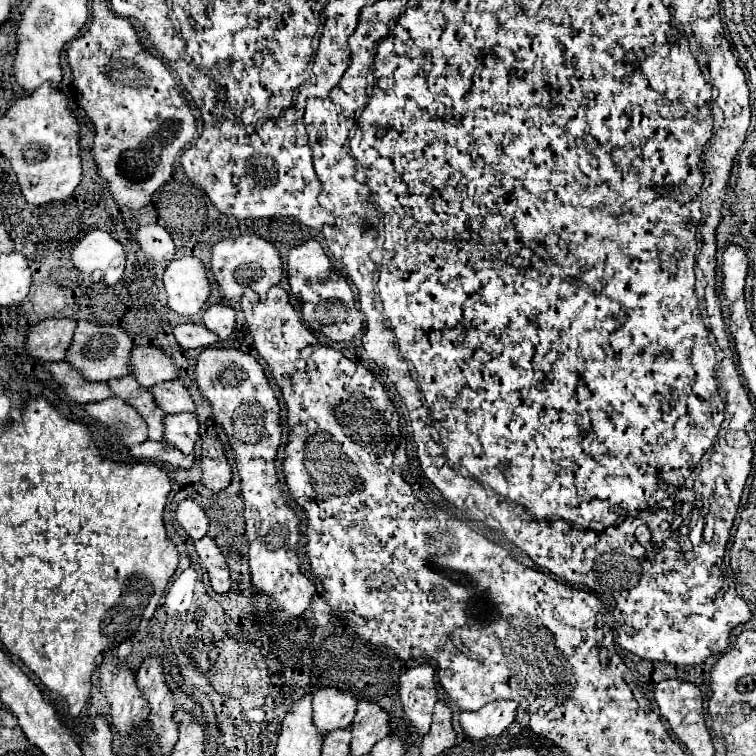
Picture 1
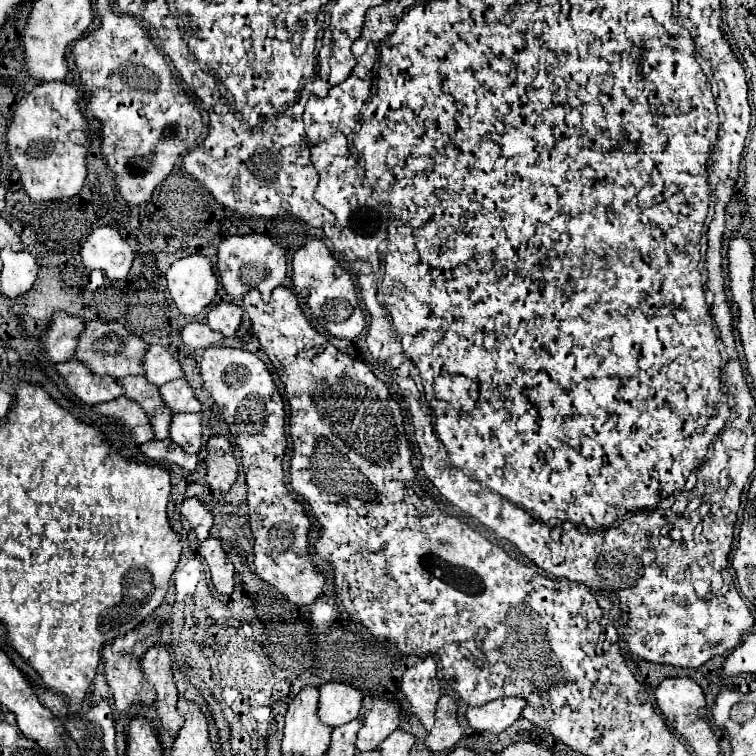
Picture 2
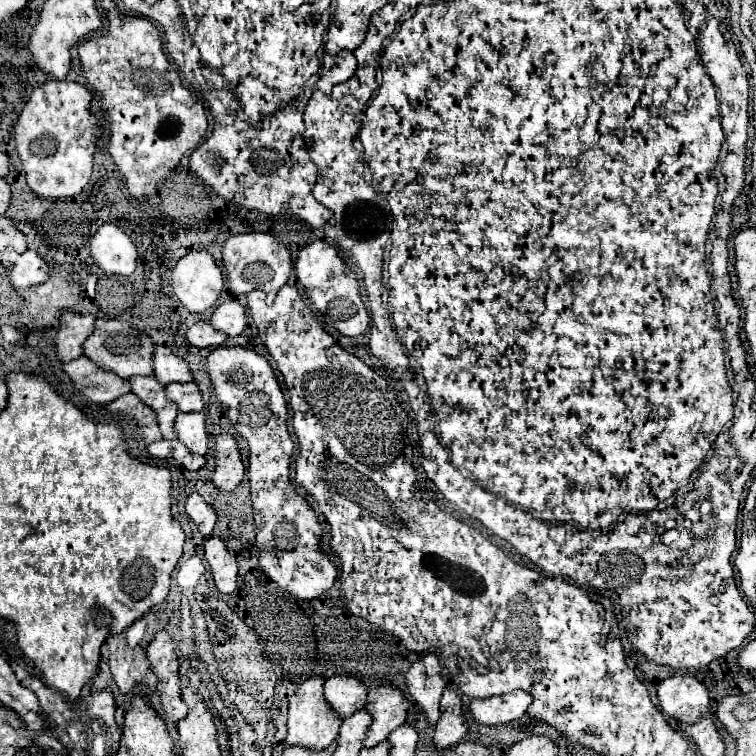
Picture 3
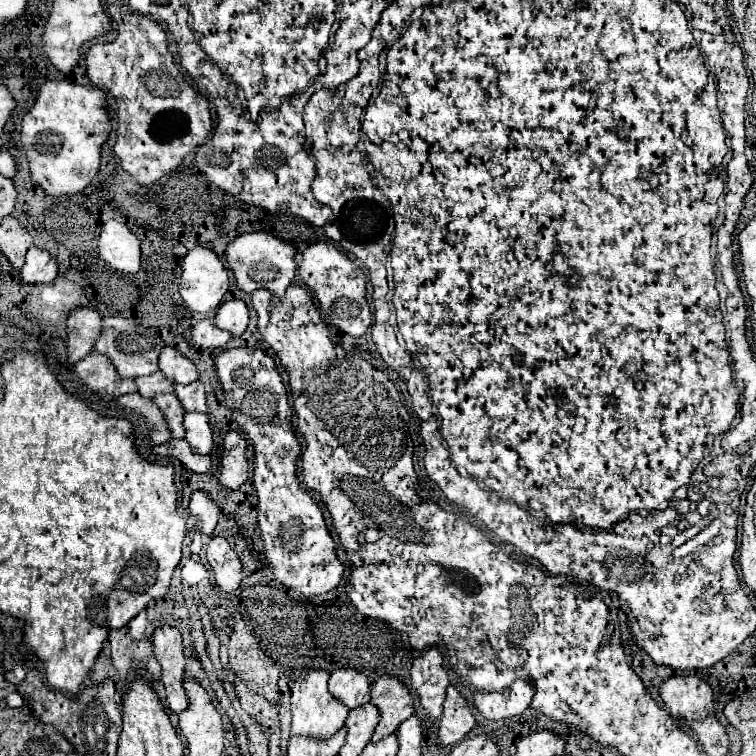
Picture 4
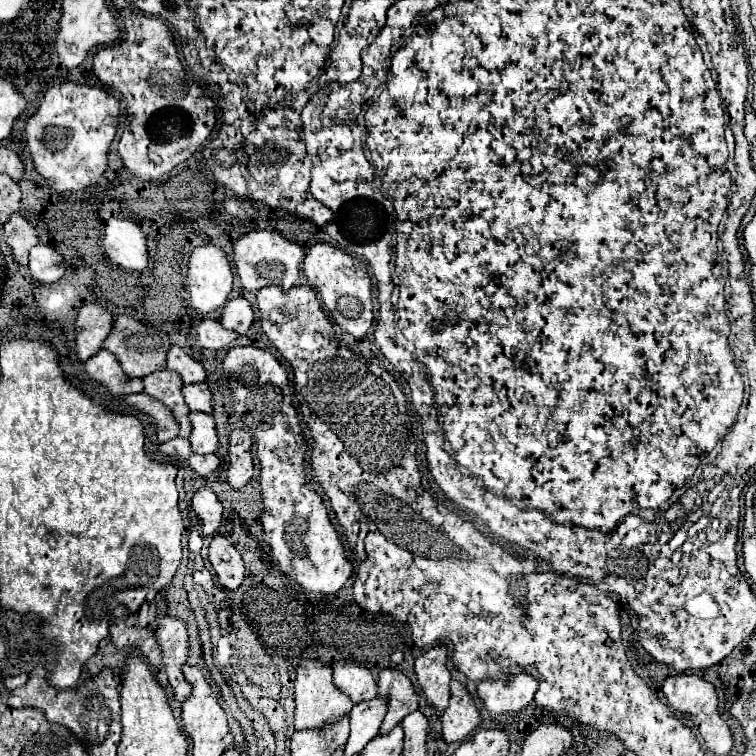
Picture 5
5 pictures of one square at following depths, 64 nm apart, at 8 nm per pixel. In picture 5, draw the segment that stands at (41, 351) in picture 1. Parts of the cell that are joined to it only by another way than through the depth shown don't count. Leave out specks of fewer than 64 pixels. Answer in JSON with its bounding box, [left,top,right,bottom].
[76,304,114,362]

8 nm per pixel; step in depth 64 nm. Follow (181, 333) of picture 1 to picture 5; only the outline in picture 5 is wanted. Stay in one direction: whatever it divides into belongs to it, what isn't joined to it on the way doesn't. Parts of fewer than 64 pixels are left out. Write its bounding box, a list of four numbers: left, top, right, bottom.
[198,318,238,350]

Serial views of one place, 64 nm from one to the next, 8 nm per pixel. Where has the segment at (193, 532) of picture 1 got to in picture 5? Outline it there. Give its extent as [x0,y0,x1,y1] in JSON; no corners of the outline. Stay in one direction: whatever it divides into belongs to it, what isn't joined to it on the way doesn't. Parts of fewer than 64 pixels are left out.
[192,488,222,536]

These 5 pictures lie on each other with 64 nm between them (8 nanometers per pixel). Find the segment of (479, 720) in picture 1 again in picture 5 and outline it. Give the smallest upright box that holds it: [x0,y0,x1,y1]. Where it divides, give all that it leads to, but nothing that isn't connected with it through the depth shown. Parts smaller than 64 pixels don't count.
[478,672,538,714]

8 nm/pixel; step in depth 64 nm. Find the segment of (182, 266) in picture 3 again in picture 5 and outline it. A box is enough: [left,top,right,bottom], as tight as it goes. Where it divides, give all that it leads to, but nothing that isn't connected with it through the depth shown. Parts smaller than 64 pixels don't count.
[188,244,232,314]

